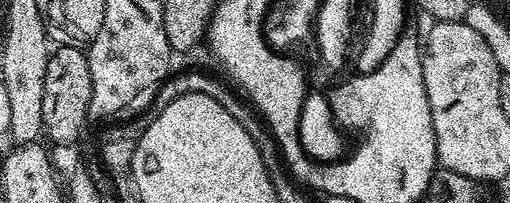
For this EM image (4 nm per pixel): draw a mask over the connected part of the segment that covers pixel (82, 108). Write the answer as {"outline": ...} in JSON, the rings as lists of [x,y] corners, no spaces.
{"outline":[[[77,45],[57,46],[48,59],[48,71],[44,71],[42,128],[45,140],[51,146],[74,145],[81,139],[82,128],[88,125],[91,99],[92,75],[88,71],[85,52]]]}

